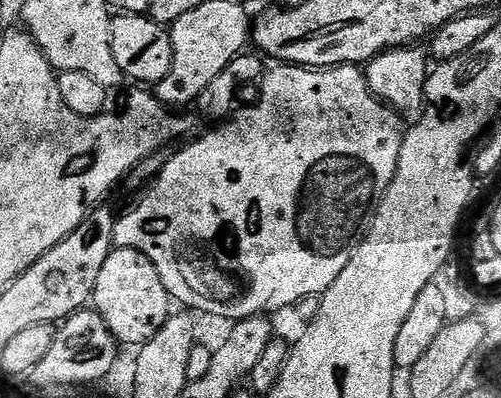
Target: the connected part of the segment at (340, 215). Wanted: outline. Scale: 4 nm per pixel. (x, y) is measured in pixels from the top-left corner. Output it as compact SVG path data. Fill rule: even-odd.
M278 63L273 66L275 69L265 74L261 78L260 86L262 85L262 94L258 97L258 102L255 105L250 105L247 109L239 108L225 123L219 124L211 133L203 135L199 141L194 141L191 145L180 150L175 157L171 156L165 167L158 172L157 177L153 178L150 190L146 193L146 198L135 207L131 213L126 213L117 218L114 223L114 244L120 249L138 249L152 264L156 267L156 271L160 275L160 279L164 283L166 290L170 292L171 298L175 302L178 301L179 306L185 307L190 311L197 311L199 314L207 313L208 315L222 316L226 320L232 322L240 322L249 317L261 317L263 315L275 315L281 309L296 307L305 297L316 297L325 293L328 287L332 287L332 283L336 283L336 279L340 275L340 271L344 271L344 267L348 267L348 263L352 259L352 255L357 251L358 246L362 244L366 238L367 232L373 222L375 213L378 212L378 205L386 198L388 187L392 183L392 179L396 175L396 167L400 159L400 151L402 150L402 138L404 136L404 122L390 106L385 105L376 95L372 95L372 91L366 82L366 74L359 66L356 65L334 65L331 69L306 69L303 65L287 65Z

